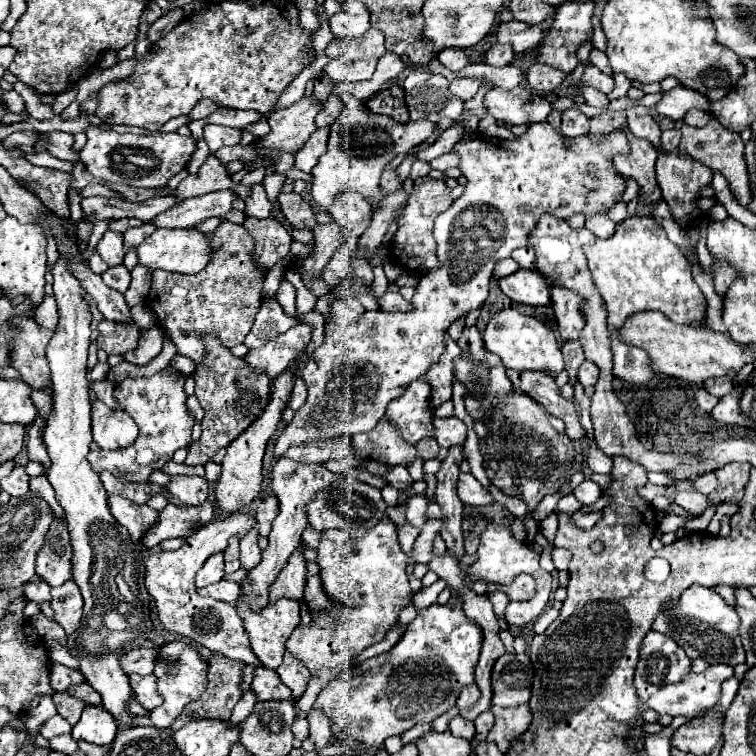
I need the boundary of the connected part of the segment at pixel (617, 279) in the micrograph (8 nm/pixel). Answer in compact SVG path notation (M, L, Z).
M632 216L616 224L616 232L584 248L588 258L588 270L594 276L594 284L600 290L608 306L608 326L620 328L626 318L642 310L658 310L668 320L678 324L688 324L694 320L704 320L706 306L704 294L692 278L690 262L672 244L660 224L652 216Z

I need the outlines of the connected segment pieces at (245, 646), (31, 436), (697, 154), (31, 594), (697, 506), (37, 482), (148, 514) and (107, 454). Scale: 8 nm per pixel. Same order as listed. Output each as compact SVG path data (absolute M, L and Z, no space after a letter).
M238 512L238 516L230 516L230 520L208 522L202 530L188 536L186 542L178 550L150 554L146 560L144 584L158 608L158 618L166 630L182 634L182 636L194 640L196 644L208 648L210 652L218 652L218 654L224 654L226 658L258 666L258 658L254 656L254 652L250 648L248 634L242 626L236 606L222 604L222 602L216 602L210 598L202 598L194 588L196 570L202 568L206 558L210 558L216 552L224 552L230 536L236 536L236 534L244 536L252 526L256 526L254 516L244 514L244 512Z
M36 418L32 428L30 428L30 432L28 432L28 458L36 460L36 462L42 462L44 468L48 470L50 468L50 458L48 458L44 440L40 436L40 426L42 426L42 420Z
M712 114L710 120L704 128L694 128L684 124L682 126L682 142L678 146L678 152L690 156L692 160L702 162L704 166L718 170L730 186L730 192L734 194L734 198L744 206L750 202L750 180L746 176L746 160L744 160L744 142L740 138L738 132L732 132L728 128L724 128Z
M42 578L30 580L24 584L24 596L36 604L50 602L50 586Z
M686 490L686 492L678 492L674 502L678 506L682 506L684 510L692 512L692 514L702 514L706 510L706 496L702 496L700 492L694 490Z
M44 476L32 478L32 480L30 480L30 490L32 490L32 492L38 492L38 494L50 504L50 508L54 510L54 518L58 518L58 520L64 518L62 506L58 504L58 500L56 500L56 496L54 496L54 490L50 488L50 482L48 482Z
M116 494L108 496L108 506L110 506L110 514L116 518L118 524L128 528L136 544L142 538L142 532L146 532L146 528L150 528L150 524L154 524L158 516L158 510L152 510L146 504L144 506L134 504L132 500L124 496L116 496Z
M164 368L154 376L140 376L140 378L124 378L114 388L114 398L122 410L126 410L136 424L138 424L138 438L132 446L124 450L98 450L88 454L88 462L92 464L94 472L108 470L114 476L124 476L132 482L146 482L148 476L162 468L178 448L184 448L190 442L194 414L186 406L186 392L184 392L186 376L174 368Z

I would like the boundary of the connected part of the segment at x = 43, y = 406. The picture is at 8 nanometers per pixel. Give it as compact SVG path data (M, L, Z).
M32 390L32 400L34 400L34 406L38 408L38 416L46 422L46 418L50 416L50 394L46 390Z

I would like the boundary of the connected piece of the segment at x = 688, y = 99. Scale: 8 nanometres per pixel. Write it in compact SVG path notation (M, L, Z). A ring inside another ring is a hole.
M676 86L670 92L664 92L664 98L658 102L658 112L662 112L662 116L678 122L686 116L688 110L698 108L704 112L710 112L710 102L704 94L694 92L686 86Z

